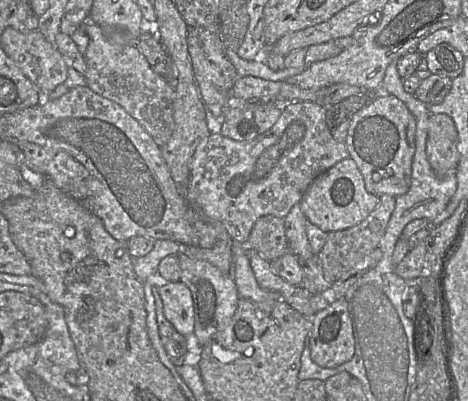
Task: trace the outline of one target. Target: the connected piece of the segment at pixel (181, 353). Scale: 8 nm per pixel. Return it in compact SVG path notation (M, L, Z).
M155 285L152 286L152 294L155 300L156 321L161 344L173 365L178 368L184 365L184 359L188 351L186 337L179 334L165 317L158 287Z

